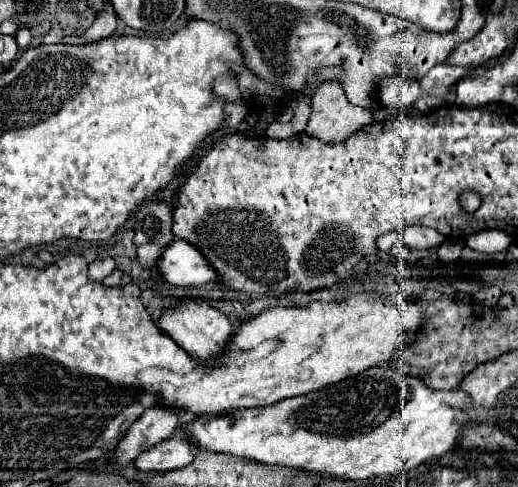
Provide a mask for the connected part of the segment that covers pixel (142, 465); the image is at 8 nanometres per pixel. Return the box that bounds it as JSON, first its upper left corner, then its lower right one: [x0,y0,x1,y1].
[135,437,195,471]

